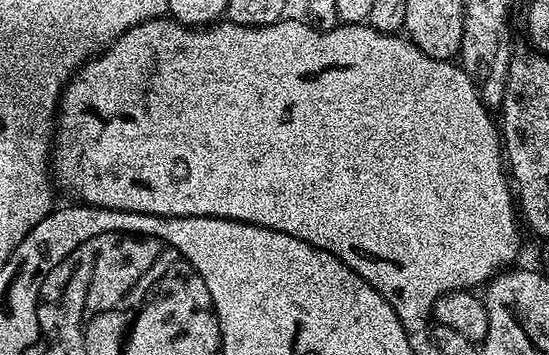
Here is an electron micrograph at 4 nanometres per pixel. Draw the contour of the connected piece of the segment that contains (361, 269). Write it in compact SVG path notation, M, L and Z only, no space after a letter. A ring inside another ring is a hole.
M171 17L151 19L145 23L134 25L122 37L112 42L107 51L91 58L87 63L76 71L68 81L68 86L63 88L58 114L56 117L56 130L54 132L54 146L50 156L50 175L57 188L65 187L73 195L75 202L89 207L105 207L108 211L129 211L139 215L158 215L166 219L233 219L239 223L253 223L266 229L274 229L286 233L290 237L298 237L298 241L306 241L334 257L338 257L358 277L362 277L370 284L377 293L394 309L398 321L406 329L406 337L409 339L412 333L422 331L427 323L433 322L432 307L437 299L441 299L451 291L466 291L480 289L487 284L489 279L500 274L501 271L511 268L520 251L520 227L518 222L518 207L514 202L514 191L510 186L510 175L506 170L506 159L502 154L502 136L498 130L497 120L493 112L484 106L478 97L470 77L464 68L455 62L446 59L435 59L426 53L422 53L407 38L399 34L387 35L374 30L367 23L341 23L340 26L329 31L319 31L311 22L299 23L293 17L285 17L274 25L265 27L243 27L237 23L217 21L207 27L186 27L183 23L177 23Z

